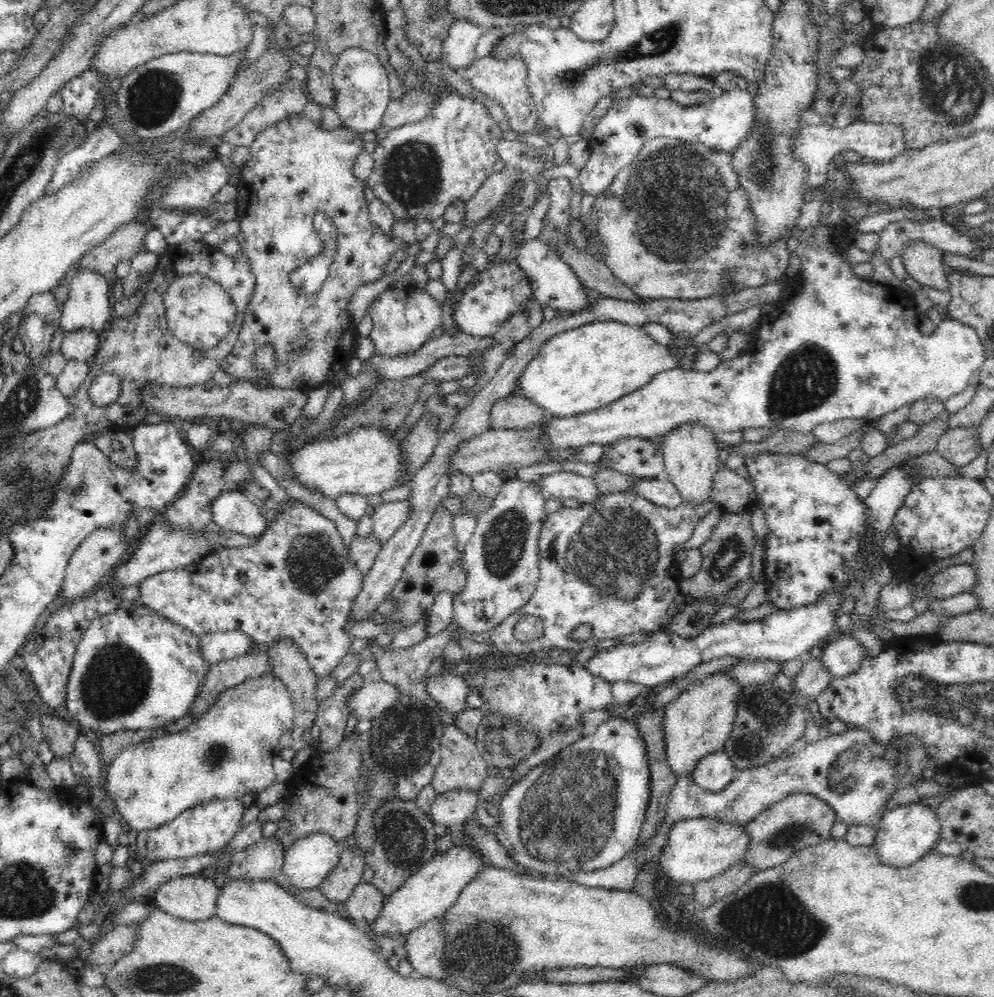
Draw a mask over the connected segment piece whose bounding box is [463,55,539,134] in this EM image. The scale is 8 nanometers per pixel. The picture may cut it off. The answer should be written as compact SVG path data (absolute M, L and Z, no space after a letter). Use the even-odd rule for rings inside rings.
M487 55L475 60L467 68L463 77L476 91L496 100L504 107L505 118L512 131L518 134L537 131L538 115L528 91L528 72L522 58L512 55L507 59L498 59L494 55Z

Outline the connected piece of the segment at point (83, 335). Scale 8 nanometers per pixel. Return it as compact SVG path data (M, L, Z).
M74 330L65 333L61 352L66 360L90 361L100 346L99 333L93 330Z

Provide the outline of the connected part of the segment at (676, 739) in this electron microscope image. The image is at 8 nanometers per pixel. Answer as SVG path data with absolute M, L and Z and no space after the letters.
M725 671L714 672L692 686L685 688L672 700L663 716L667 761L677 778L692 772L707 754L722 751L730 736L740 698L740 686Z

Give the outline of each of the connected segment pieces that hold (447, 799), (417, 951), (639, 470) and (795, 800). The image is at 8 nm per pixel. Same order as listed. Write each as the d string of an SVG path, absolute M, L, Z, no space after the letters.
M451 790L437 794L431 802L429 817L441 826L464 824L476 814L480 802L478 790Z
M444 916L434 918L406 935L406 953L415 975L442 981L451 971L444 957L447 948L442 922Z
M628 437L604 447L601 458L608 463L606 469L630 474L636 479L657 479L666 474L663 451L650 440Z
M792 793L773 802L743 828L750 837L748 852L741 862L762 871L780 866L802 849L831 838L830 830L837 820L836 811L826 802L809 793Z

